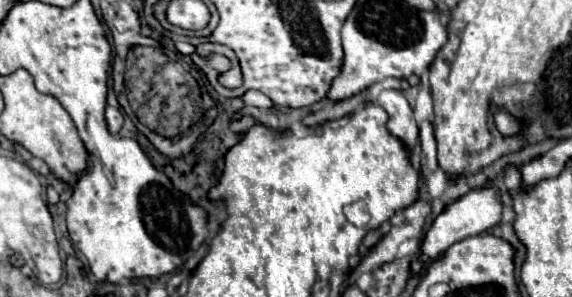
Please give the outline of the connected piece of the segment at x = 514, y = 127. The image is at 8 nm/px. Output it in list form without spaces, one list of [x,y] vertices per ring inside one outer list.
[[[504,110],[496,112],[496,114],[494,114],[494,118],[496,118],[496,126],[498,126],[498,130],[500,130],[504,136],[518,134],[518,132],[520,132],[520,128],[522,128],[522,122],[520,122],[520,120],[514,120],[514,118],[512,118],[512,116],[508,116]]]

